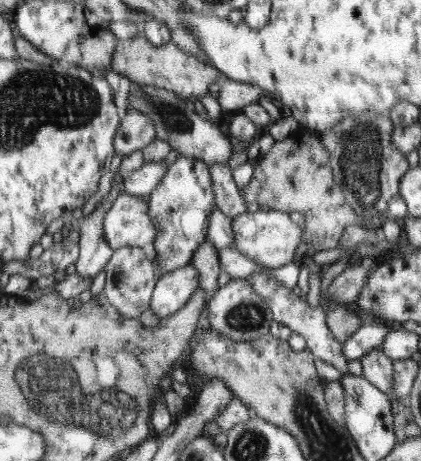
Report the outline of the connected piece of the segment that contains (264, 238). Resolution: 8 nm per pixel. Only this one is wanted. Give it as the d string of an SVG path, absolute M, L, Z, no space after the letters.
M260 211L257 213L242 213L232 220L233 248L249 259L256 261L262 267L280 268L288 264L288 259L294 259L294 251L300 245L302 228L292 223L285 212Z

